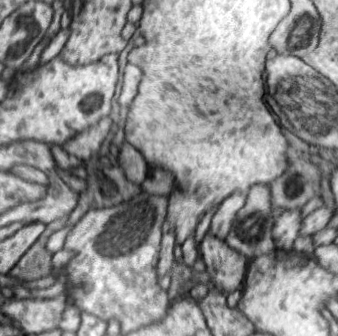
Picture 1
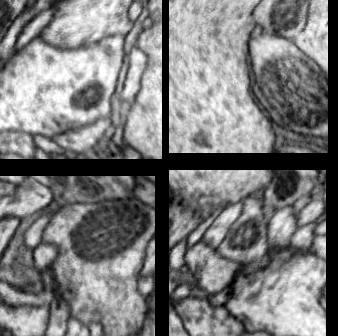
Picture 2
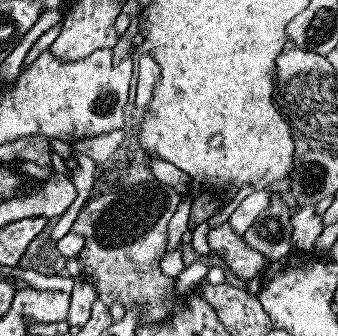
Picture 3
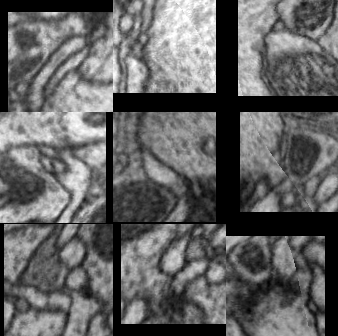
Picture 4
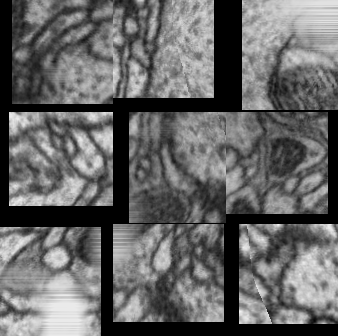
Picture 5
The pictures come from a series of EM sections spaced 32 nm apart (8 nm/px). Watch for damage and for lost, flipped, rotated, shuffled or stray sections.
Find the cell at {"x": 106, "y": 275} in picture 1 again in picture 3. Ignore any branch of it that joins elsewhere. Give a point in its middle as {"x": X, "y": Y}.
{"x": 125, "y": 232}

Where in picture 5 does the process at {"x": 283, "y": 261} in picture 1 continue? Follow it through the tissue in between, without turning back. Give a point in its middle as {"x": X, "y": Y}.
{"x": 318, "y": 283}

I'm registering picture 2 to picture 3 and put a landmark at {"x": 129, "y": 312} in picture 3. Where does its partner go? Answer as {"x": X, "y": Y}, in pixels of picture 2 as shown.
{"x": 107, "y": 326}

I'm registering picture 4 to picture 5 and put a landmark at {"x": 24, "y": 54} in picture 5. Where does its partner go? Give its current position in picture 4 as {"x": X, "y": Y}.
{"x": 28, "y": 86}

